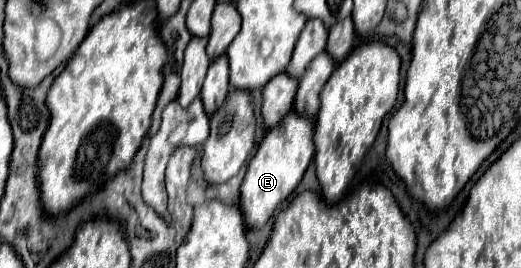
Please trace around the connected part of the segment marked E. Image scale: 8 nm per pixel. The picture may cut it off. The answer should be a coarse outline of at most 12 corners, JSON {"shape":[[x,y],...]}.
{"shape":[[292,111],[262,139],[240,185],[262,229],[314,157],[312,119]]}

